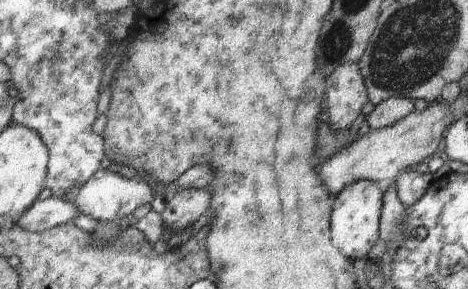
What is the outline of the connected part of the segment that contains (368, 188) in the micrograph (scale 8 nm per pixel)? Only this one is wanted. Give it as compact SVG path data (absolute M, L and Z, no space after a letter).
M368 180L354 181L344 187L344 191L334 198L335 212L332 213L332 237L336 237L336 245L344 249L347 257L364 259L371 251L372 245L379 239L380 207L383 207L383 197L376 187L376 182Z

